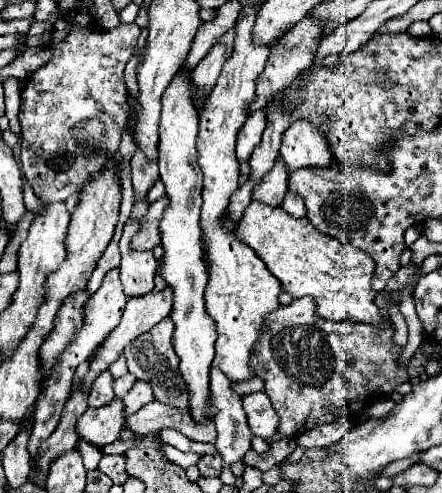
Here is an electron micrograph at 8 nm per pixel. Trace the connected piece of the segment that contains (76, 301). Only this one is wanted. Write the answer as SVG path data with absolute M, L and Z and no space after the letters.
M81 290L65 300L61 306L57 318L55 318L55 328L47 336L45 344L41 346L41 366L45 376L49 376L51 366L55 364L57 356L65 350L65 346L71 342L71 338L77 334L77 330L83 324L83 304L87 302L89 294L87 290Z

